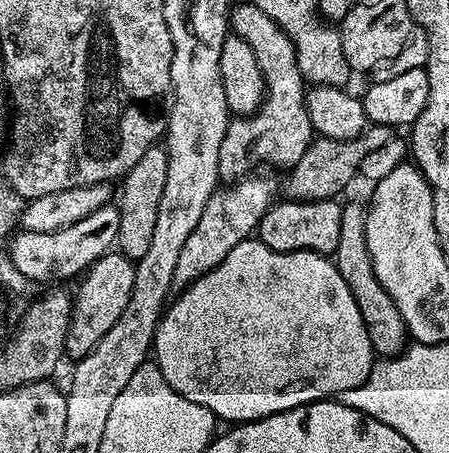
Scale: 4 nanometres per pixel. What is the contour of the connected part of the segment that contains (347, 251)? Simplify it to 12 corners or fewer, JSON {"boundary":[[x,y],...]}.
{"boundary":[[364,202],[342,206],[335,262],[374,352],[411,336],[367,249]]}

